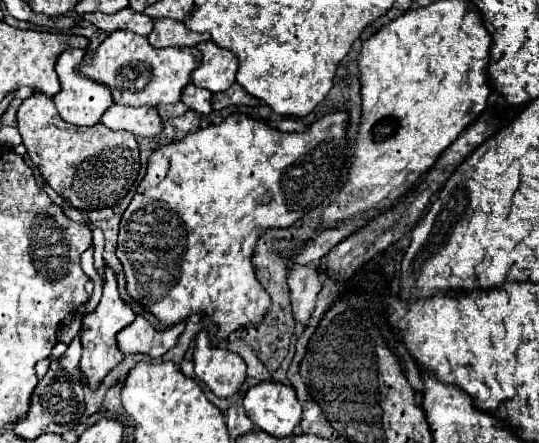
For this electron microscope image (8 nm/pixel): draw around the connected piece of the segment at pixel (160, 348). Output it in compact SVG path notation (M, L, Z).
M138 315L134 323L118 333L118 347L122 353L148 353L150 357L160 357L176 345L182 331L184 321L166 329L156 329L144 315Z

